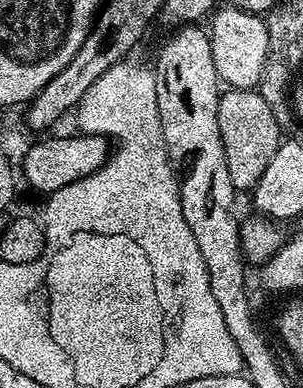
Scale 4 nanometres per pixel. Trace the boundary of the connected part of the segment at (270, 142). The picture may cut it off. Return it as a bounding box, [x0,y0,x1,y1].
[218,88,282,190]

